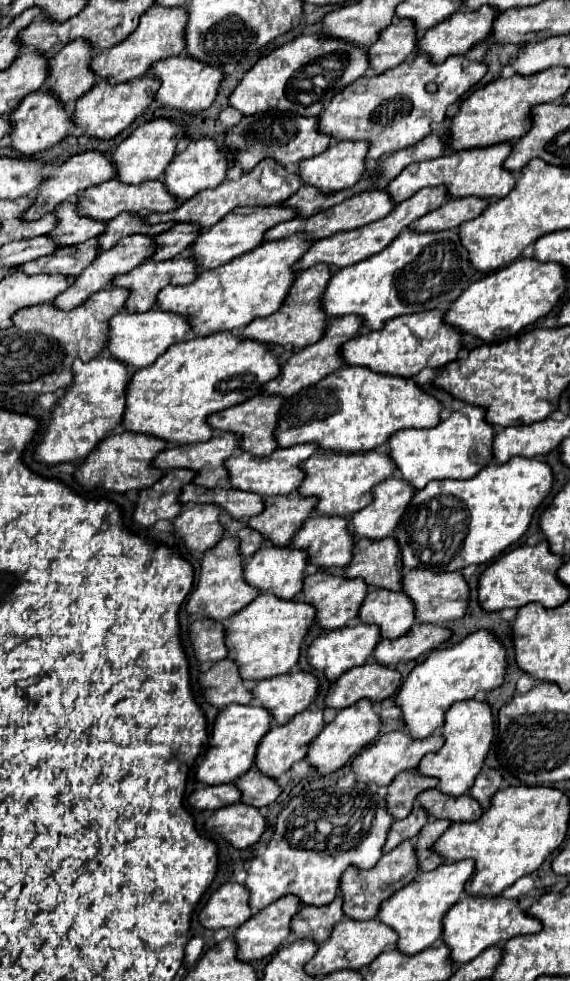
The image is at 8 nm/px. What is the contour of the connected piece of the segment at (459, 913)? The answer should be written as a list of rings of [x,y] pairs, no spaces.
[[[463,896],[459,904],[455,904],[447,912],[447,918],[443,918],[443,940],[453,950],[451,958],[457,964],[465,964],[467,960],[473,960],[493,944],[501,946],[519,934],[535,934],[539,932],[539,928],[543,928],[543,924],[537,918],[529,916],[527,910],[523,910],[519,906],[519,900],[515,898]]]

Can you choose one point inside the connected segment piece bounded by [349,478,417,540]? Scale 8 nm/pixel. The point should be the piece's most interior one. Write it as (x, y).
(390, 498)

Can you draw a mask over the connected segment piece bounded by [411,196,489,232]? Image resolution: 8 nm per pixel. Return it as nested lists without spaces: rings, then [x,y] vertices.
[[[475,196],[453,198],[453,200],[447,200],[447,204],[443,204],[441,208],[425,214],[411,226],[415,230],[425,230],[425,232],[459,228],[461,222],[477,218],[487,206],[489,206],[489,200],[485,200],[485,198],[475,198]]]

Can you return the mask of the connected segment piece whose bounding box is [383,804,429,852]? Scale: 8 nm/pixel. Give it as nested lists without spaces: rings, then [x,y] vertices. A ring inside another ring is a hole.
[[[417,804],[407,818],[395,820],[395,824],[391,828],[391,836],[387,838],[387,848],[383,848],[383,850],[389,852],[389,850],[397,848],[403,840],[415,838],[427,822],[429,822],[429,814],[425,812],[425,808],[421,808],[421,804]]]

